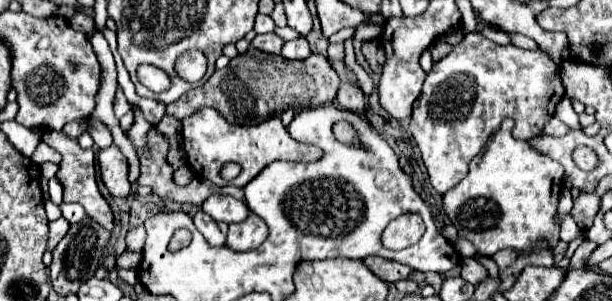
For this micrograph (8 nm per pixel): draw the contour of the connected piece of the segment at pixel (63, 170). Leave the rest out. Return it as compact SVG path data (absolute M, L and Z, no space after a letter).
M45 131L43 135L45 135L45 137L41 137L41 139L45 139L45 143L47 143L49 147L53 147L55 151L59 151L61 157L63 157L61 163L59 163L57 179L59 179L59 183L63 185L63 199L65 199L65 203L79 203L79 205L83 205L85 211L87 211L87 215L89 215L91 219L95 219L103 229L111 231L111 229L113 229L113 213L111 213L107 201L103 199L103 195L99 193L97 183L95 183L94 152L91 151L91 149L81 149L77 141L69 139L69 137L67 137L65 133L61 133L61 131Z

